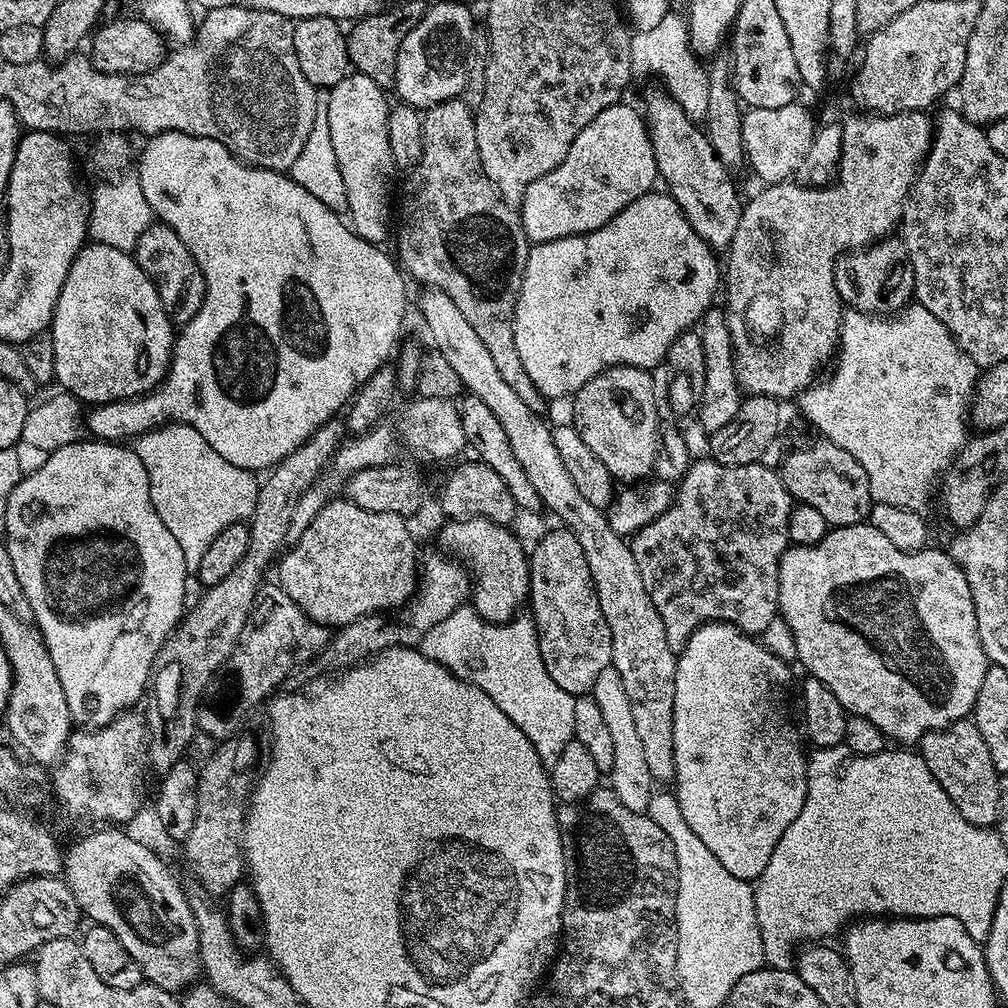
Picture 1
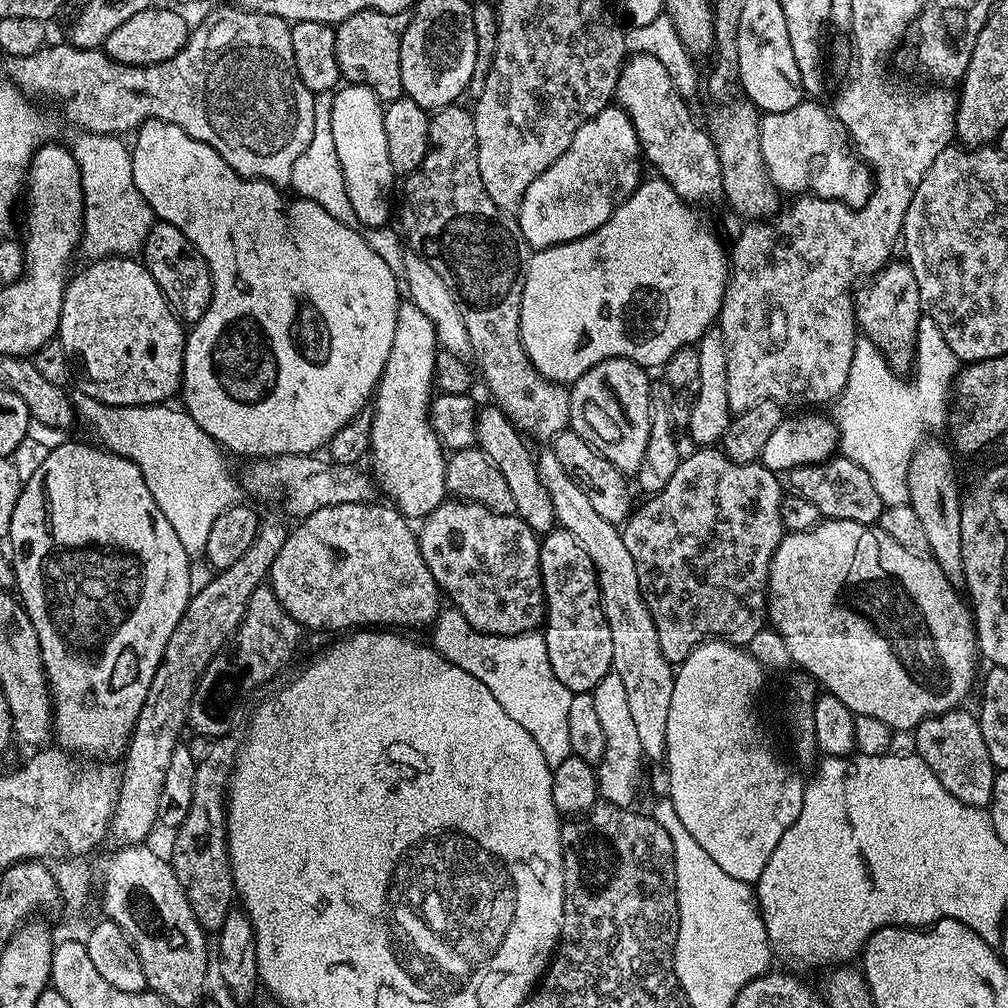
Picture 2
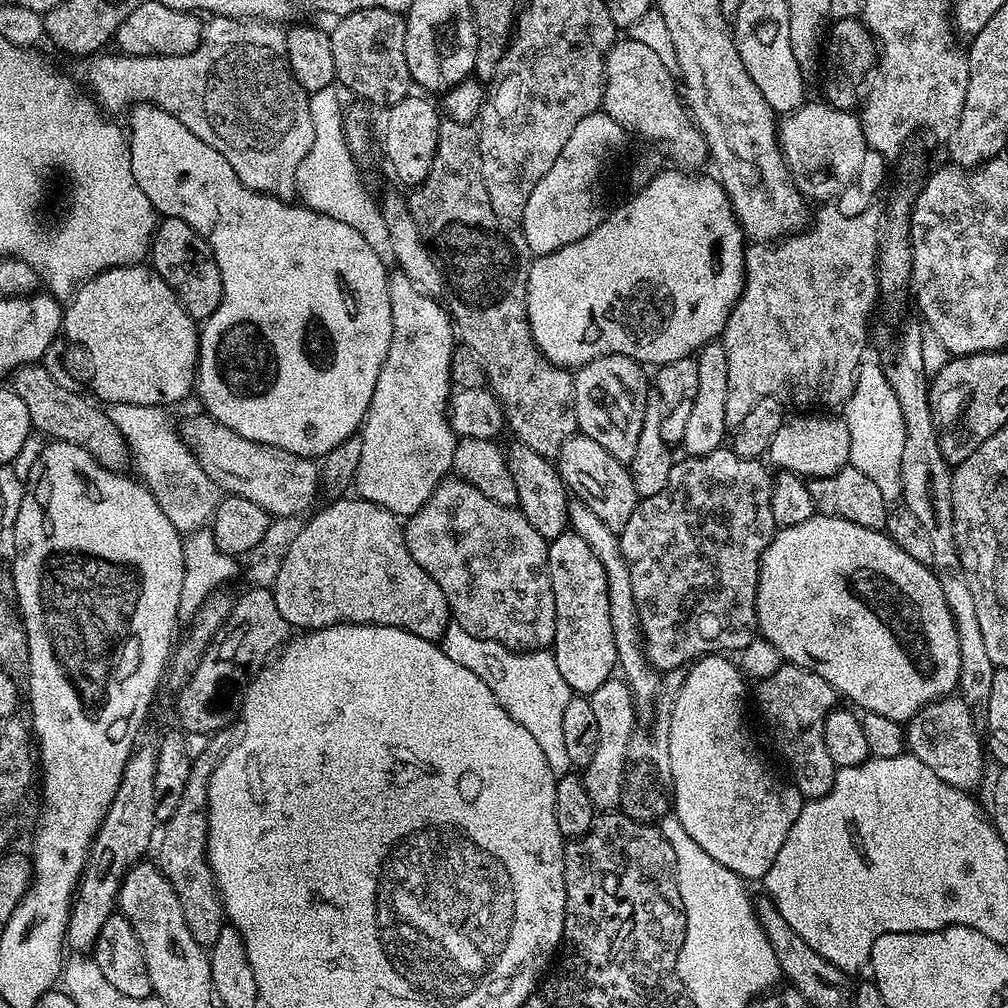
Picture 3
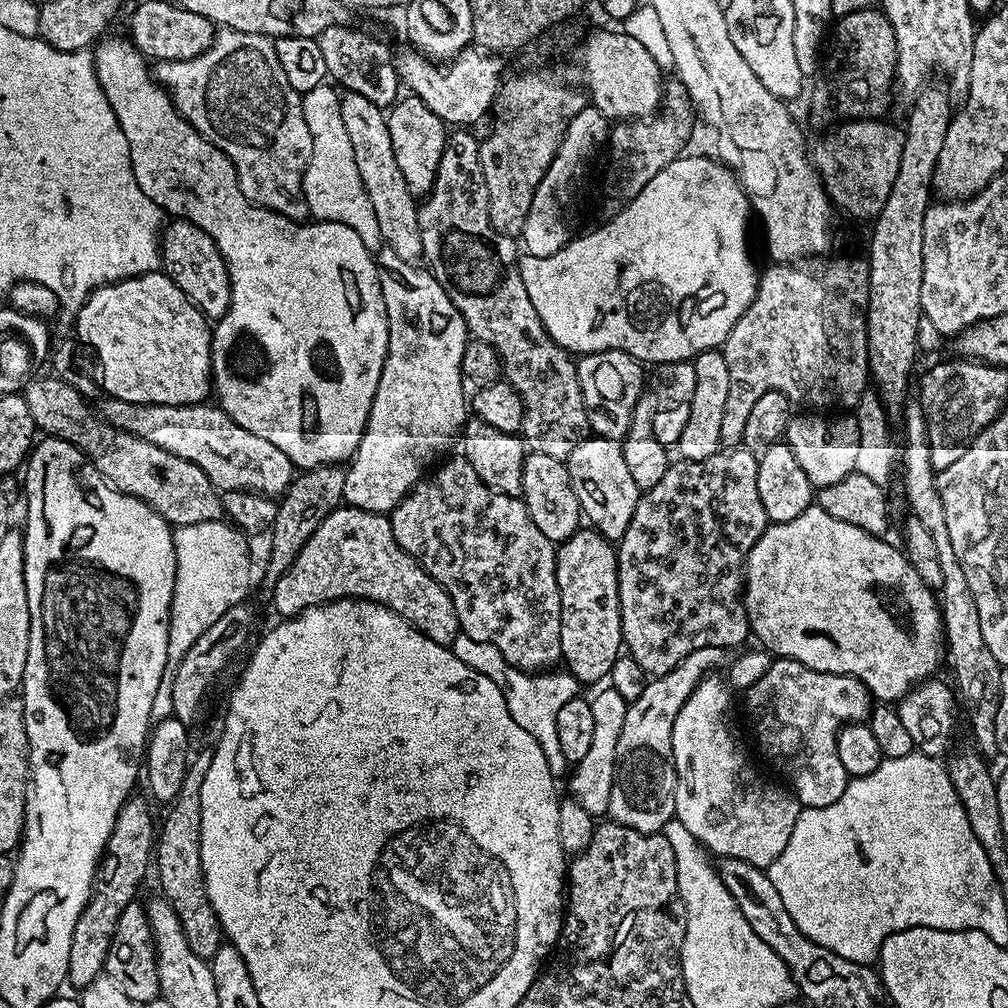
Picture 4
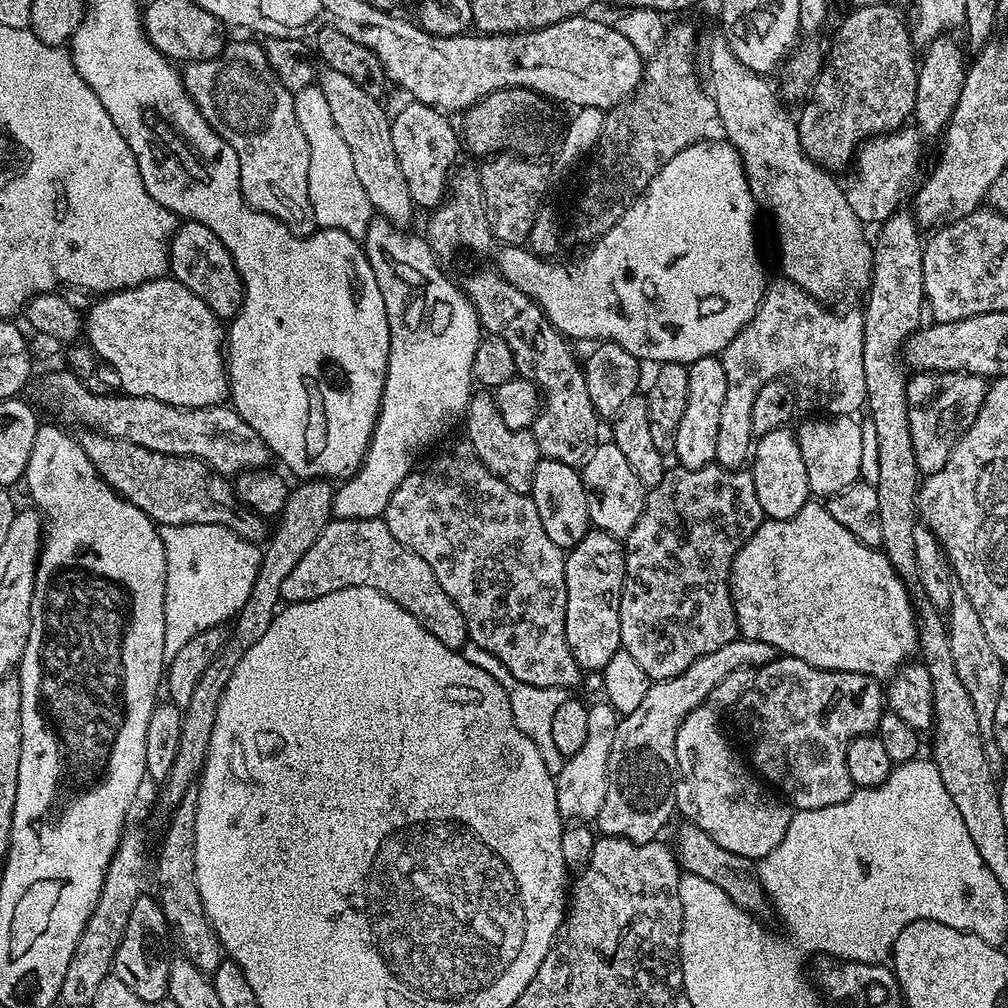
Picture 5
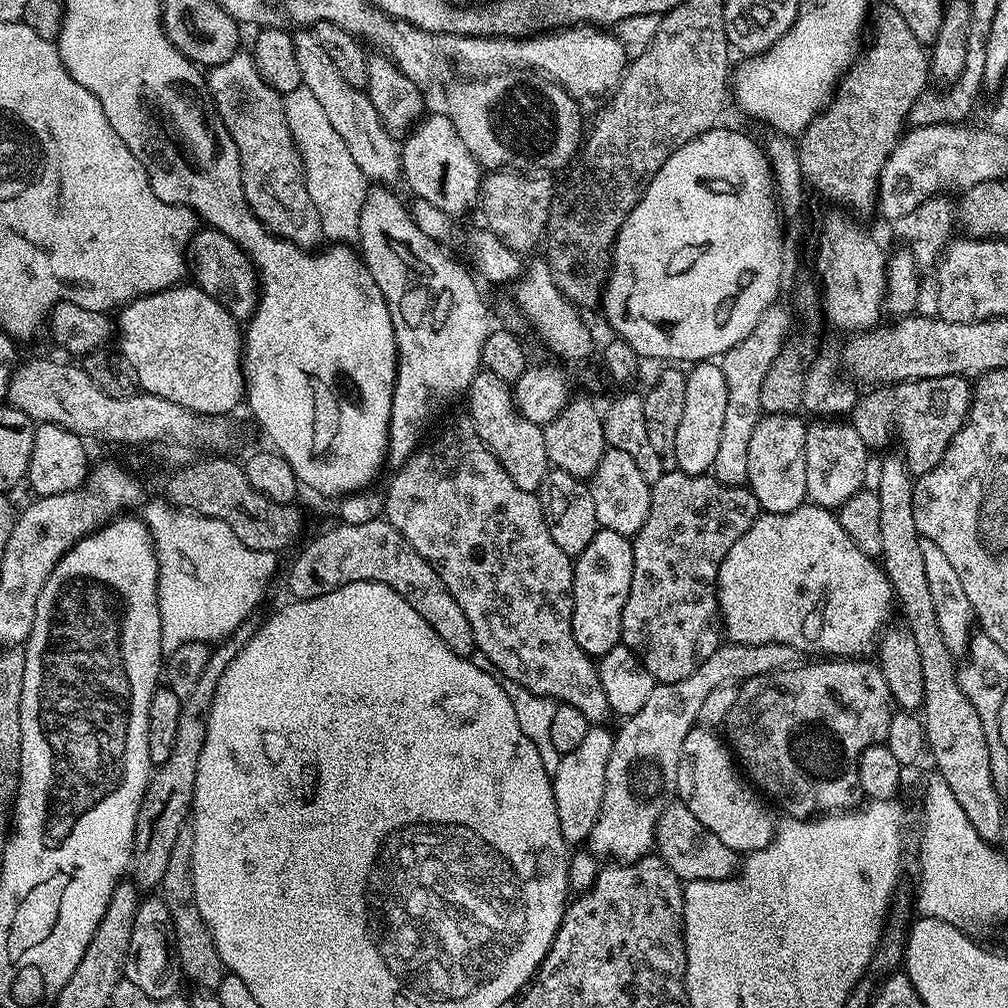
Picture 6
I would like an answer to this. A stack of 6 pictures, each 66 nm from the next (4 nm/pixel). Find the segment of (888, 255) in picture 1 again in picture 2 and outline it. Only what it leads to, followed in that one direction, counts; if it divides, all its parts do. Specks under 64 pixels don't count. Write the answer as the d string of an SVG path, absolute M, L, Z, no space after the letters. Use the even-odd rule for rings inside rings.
M903 259L895 260L885 263L884 267L865 283L869 283L865 288L857 287L854 299L859 331L879 346L880 353L888 359L889 366L896 373L904 374L914 364L916 331L922 309L918 294L918 278L914 278L914 270Z

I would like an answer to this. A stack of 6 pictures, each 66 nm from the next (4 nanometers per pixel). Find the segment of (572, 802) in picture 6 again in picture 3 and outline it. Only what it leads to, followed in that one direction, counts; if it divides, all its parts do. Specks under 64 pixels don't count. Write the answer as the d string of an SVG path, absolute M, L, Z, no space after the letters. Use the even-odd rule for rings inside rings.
M620 678L602 682L598 690L590 693L590 699L598 721L598 750L594 750L594 758L590 758L588 767L582 772L586 794L590 794L590 802L597 810L616 810L621 807L620 799L623 798L625 768L628 767L628 747L638 732L636 729L638 705L632 696L632 691Z

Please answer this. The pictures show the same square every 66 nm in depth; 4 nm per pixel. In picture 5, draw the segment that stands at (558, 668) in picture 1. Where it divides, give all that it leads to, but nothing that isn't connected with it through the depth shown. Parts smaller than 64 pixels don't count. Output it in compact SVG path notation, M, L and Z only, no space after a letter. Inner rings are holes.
M589 530L574 547L567 549L564 558L566 574L566 642L574 654L574 662L585 672L599 673L614 658L620 646L620 599L624 585L624 545L609 532Z

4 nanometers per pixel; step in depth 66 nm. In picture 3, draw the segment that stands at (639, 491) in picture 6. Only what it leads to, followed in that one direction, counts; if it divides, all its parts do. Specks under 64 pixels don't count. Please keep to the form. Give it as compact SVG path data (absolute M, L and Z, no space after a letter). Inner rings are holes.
M577 434L562 442L559 454L554 457L554 463L569 493L590 506L590 510L594 510L594 514L598 514L598 518L602 518L602 522L610 526L612 532L620 533L626 522L630 522L630 514L634 514L638 503L632 473L629 465L614 458L614 454L606 450L606 446L598 446L594 438Z

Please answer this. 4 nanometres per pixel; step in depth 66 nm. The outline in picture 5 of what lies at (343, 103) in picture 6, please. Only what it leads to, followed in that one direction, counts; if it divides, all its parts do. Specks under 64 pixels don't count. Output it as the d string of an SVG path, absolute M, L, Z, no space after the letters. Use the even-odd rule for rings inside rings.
M324 66L319 69L318 86L322 94L326 94L330 114L334 117L334 126L338 126L338 134L342 134L342 139L350 150L350 159L358 173L358 182L362 182L362 190L366 190L366 198L370 198L373 209L383 219L388 220L396 228L407 229L407 224L412 220L414 205L410 198L410 190L406 190L402 166L398 166L398 154L394 154L394 138L390 138L392 125L389 113L384 113L381 101L377 97L362 90L358 82L346 78L346 74L333 68Z

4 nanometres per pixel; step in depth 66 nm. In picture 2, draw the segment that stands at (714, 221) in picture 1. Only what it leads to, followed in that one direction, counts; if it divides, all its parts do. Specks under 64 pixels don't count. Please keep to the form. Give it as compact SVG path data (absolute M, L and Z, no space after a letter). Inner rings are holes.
M645 52L629 55L624 61L624 69L620 72L618 86L616 87L615 103L623 108L624 113L630 118L634 130L640 139L640 151L643 159L648 160L656 167L655 175L667 182L683 200L700 206L703 200L720 200L724 191L722 174L720 173L720 159L716 142L707 131L704 132L696 125L692 112L688 109L689 101L670 82L670 74L666 74L666 66L658 62Z

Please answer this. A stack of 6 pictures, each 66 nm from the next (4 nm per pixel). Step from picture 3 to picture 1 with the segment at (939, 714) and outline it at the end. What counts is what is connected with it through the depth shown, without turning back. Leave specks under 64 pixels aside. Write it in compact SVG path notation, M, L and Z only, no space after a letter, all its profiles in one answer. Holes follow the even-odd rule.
M965 718L954 722L948 728L927 732L918 745L920 757L930 766L930 774L946 790L950 802L970 822L979 828L992 828L1000 818L1000 778L1001 773L994 770L990 762L990 750L978 734L978 726Z

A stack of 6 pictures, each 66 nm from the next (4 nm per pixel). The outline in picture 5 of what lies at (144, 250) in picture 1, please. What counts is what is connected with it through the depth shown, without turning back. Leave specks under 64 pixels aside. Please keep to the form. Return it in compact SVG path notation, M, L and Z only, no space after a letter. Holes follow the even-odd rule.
M184 220L177 227L172 236L172 243L168 246L168 267L171 279L182 282L186 290L194 290L210 310L221 322L230 322L240 312L244 301L244 283L234 266L234 258L230 250L202 222L197 220Z

